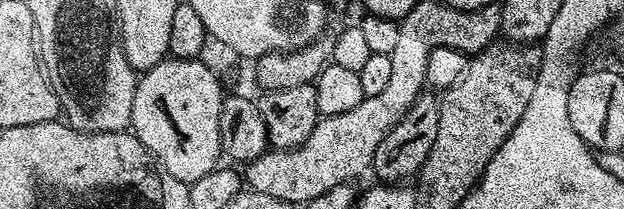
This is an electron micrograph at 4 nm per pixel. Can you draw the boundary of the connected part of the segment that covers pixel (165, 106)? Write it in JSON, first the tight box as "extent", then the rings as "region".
{"extent":[131,58,225,186],"region":[[[166,58],[136,81],[131,131],[148,147],[157,164],[164,171],[191,186],[195,180],[210,174],[221,159],[218,114],[225,93],[220,92],[220,80],[215,71],[203,59]]]}

